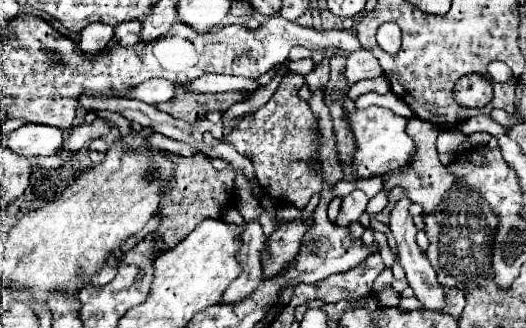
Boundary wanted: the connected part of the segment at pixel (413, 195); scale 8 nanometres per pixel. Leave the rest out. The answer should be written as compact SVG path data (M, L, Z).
M410 121L408 123L408 133L412 135L412 139L416 141L416 153L412 157L412 163L406 171L402 171L400 175L390 177L384 187L390 189L394 185L400 185L402 189L406 189L410 193L410 199L418 205L422 205L424 213L436 213L436 207L442 203L444 195L450 193L452 185L454 185L454 177L450 173L444 173L444 165L438 159L438 151L436 151L436 137L438 137L438 129L436 125L432 125L430 121Z

